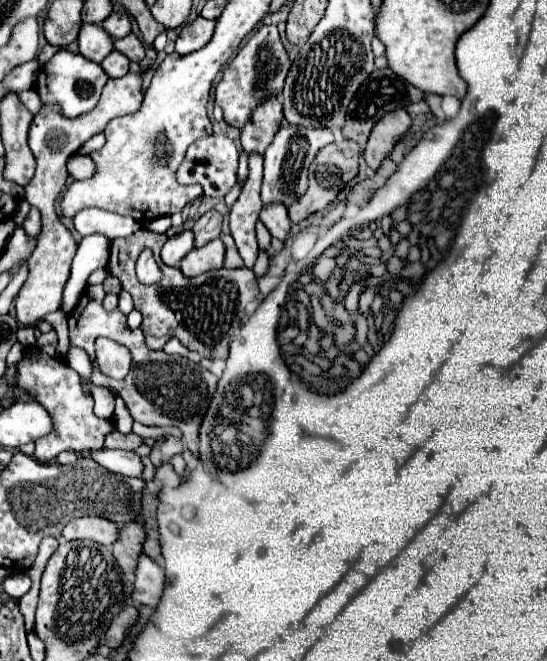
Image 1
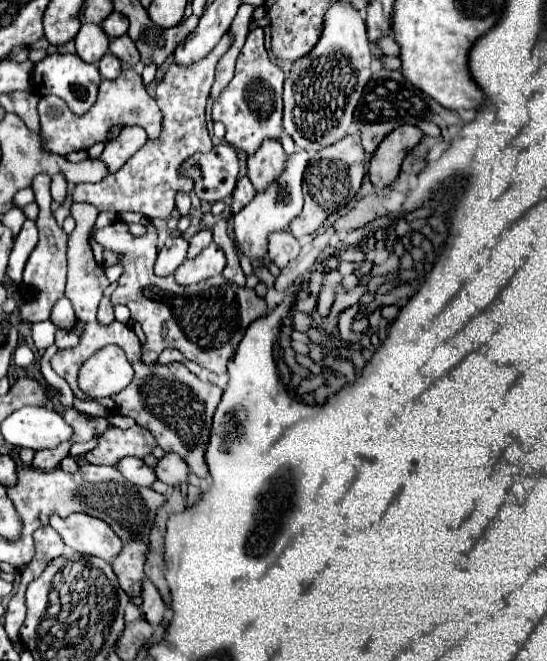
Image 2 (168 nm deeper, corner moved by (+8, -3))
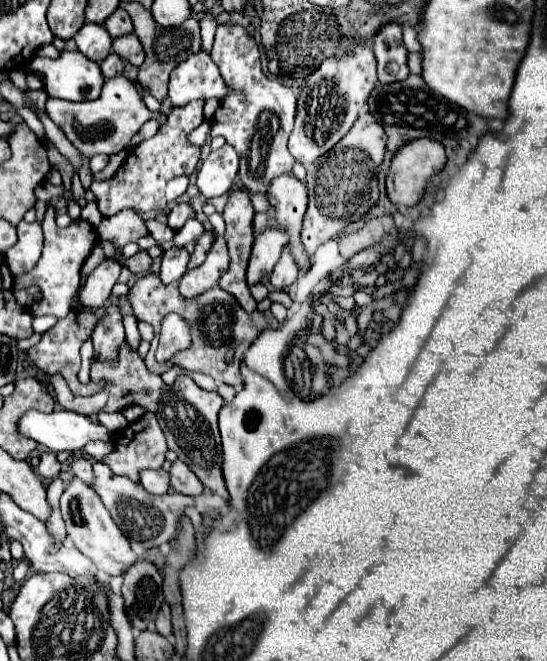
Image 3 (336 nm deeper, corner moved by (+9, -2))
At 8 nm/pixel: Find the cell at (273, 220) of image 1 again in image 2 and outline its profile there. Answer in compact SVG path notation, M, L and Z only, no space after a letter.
M275 232L269 236L269 258L277 268L285 268L299 256L301 244L291 232Z

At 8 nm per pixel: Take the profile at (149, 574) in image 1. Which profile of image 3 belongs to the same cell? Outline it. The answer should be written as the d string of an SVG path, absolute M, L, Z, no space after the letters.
M166 603L160 605L160 611L156 615L156 631L164 637L172 635L172 625L170 625L170 609Z

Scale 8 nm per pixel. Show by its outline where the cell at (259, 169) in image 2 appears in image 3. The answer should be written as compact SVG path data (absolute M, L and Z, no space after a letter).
M284 173L274 177L266 195L268 195L268 201L272 203L272 209L268 209L268 213L256 213L254 229L260 231L270 225L284 227L292 237L290 245L292 245L292 253L296 257L298 267L302 269L310 267L310 261L308 257L304 257L302 245L298 241L302 217L306 213L306 203L308 203L308 193L304 183L300 183L292 173Z

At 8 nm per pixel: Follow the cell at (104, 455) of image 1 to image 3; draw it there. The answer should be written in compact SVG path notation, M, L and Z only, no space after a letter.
M142 469L140 485L144 485L144 489L154 495L166 493L168 491L168 473L162 469Z

